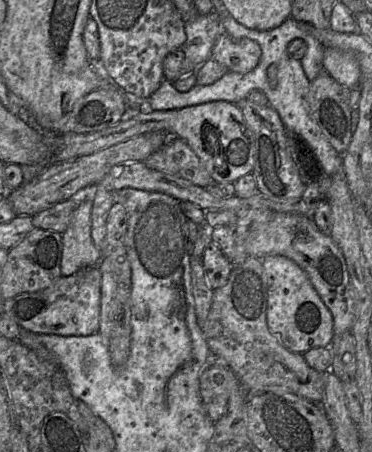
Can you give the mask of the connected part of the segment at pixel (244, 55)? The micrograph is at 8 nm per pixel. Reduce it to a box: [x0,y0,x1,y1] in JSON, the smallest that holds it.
[211,32,261,74]

